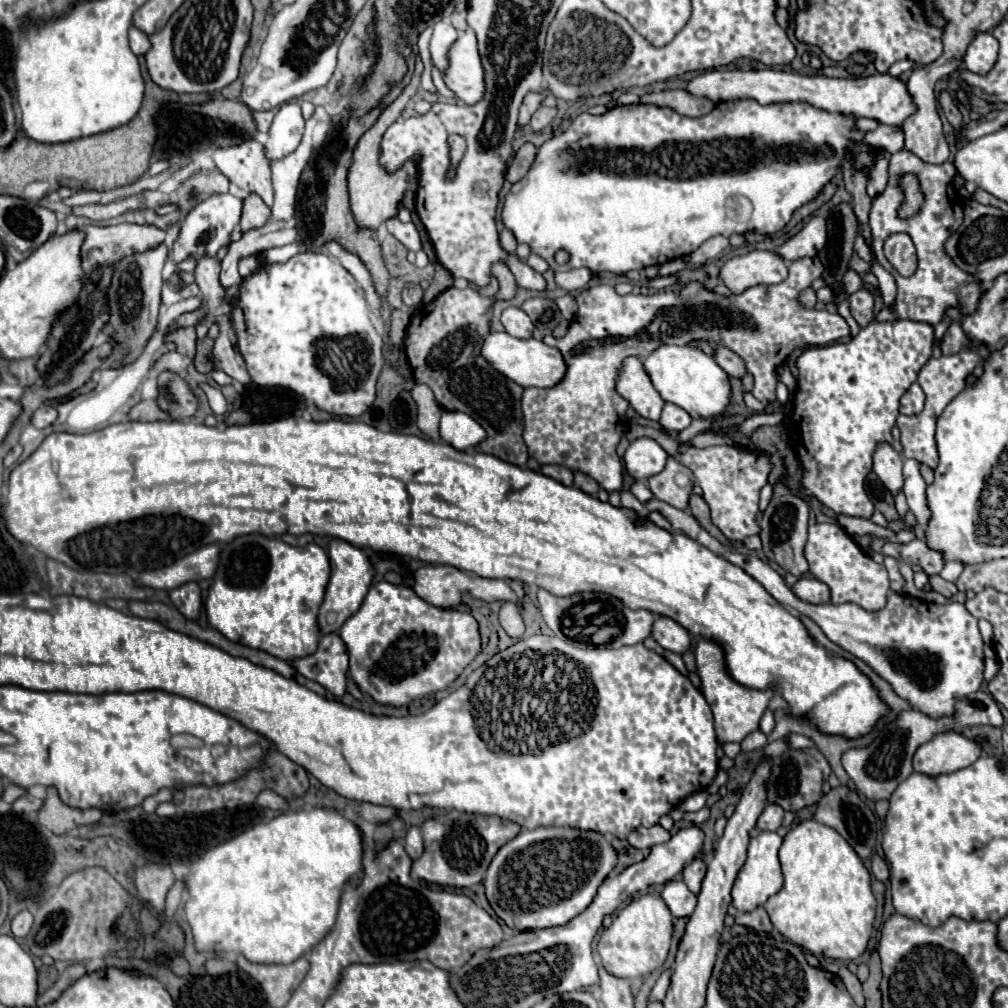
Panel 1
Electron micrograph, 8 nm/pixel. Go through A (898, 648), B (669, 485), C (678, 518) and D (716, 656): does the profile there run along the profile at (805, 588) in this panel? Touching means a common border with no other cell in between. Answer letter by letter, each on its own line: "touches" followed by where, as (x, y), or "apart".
A: touches (807, 601)
B: apart
C: apart
D: apart

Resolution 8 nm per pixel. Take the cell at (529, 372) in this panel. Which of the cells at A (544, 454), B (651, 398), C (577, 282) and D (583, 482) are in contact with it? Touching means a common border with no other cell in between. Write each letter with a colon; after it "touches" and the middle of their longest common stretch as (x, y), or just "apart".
A: touches (564, 367)
B: apart
C: apart
D: apart

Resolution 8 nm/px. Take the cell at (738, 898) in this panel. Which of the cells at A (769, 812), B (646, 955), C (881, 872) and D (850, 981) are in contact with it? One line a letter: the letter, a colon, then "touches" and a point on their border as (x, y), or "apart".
A: touches (770, 831)
B: apart
C: apart
D: apart

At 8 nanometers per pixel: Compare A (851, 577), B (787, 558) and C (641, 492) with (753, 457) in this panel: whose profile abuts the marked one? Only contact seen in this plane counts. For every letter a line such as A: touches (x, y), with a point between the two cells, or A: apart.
A: apart
B: touches (759, 527)
C: apart

